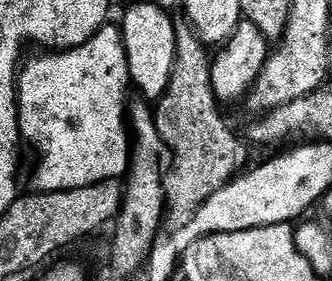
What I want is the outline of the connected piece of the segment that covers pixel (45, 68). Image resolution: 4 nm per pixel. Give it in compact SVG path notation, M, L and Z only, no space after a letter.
M103 26L97 34L92 37L88 42L84 42L79 48L67 48L65 50L54 50L49 54L42 54L46 56L38 56L35 60L27 59L25 63L21 65L20 71L16 76L16 87L18 90L18 131L23 137L26 136L34 143L34 148L38 151L38 161L34 164L34 185L33 187L40 192L63 192L64 190L76 190L77 188L83 188L84 186L92 186L93 184L105 184L108 180L118 180L119 178L125 177L130 167L130 150L132 147L131 137L128 135L128 99L126 100L126 87L131 87L132 81L130 79L130 71L128 70L128 58L126 57L126 47L122 41L122 30L121 27L114 26Z

